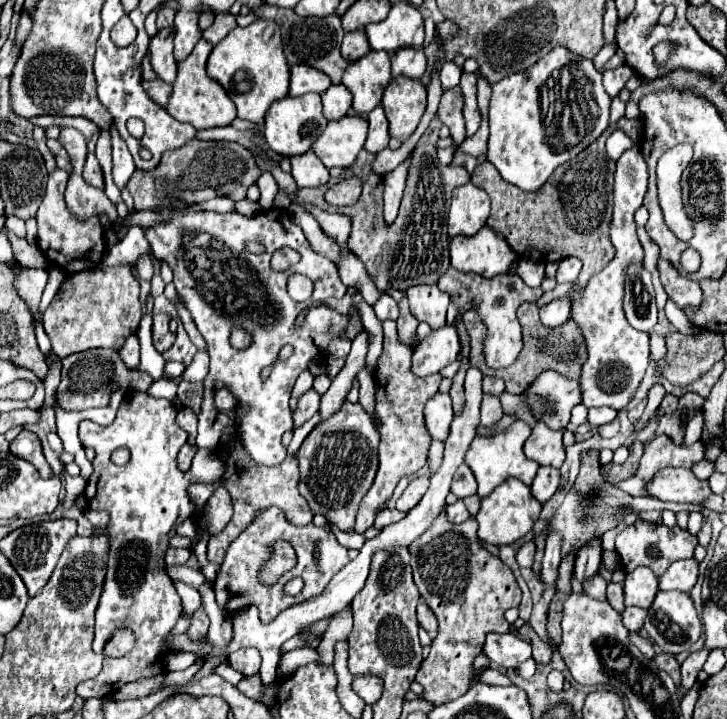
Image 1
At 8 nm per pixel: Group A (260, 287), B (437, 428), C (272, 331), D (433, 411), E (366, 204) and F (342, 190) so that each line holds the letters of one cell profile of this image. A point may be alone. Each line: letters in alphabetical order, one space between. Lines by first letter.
A C
B D
E
F

